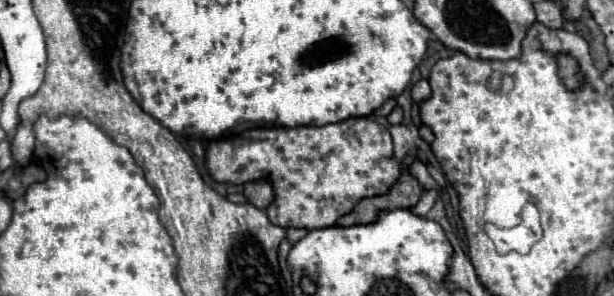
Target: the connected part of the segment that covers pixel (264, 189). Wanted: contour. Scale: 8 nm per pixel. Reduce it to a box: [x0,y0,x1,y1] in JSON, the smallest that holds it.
[243,180,273,208]

